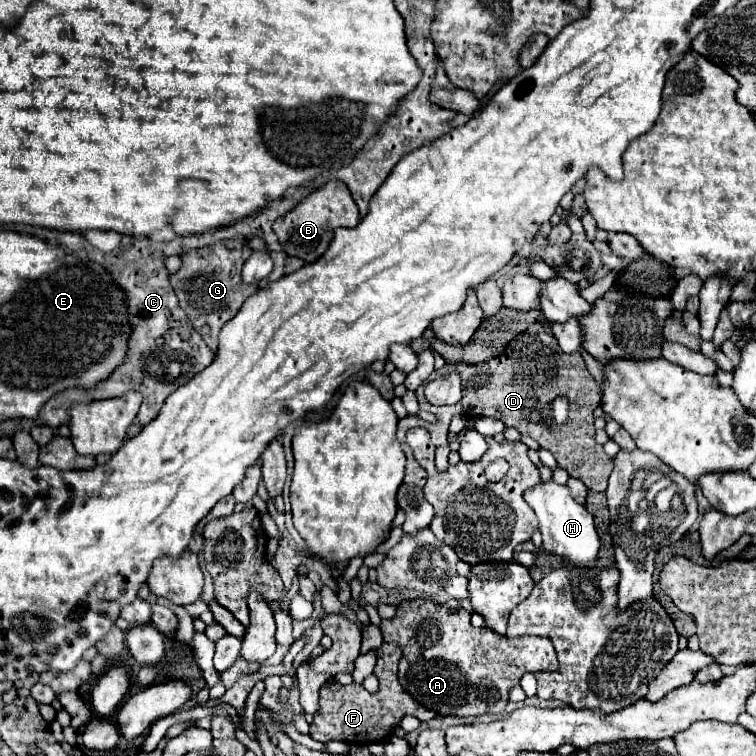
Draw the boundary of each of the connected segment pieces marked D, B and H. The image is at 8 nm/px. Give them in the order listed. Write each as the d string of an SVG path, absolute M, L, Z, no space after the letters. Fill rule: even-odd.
M540 322L528 326L528 330L520 336L516 336L504 350L504 354L492 358L490 362L482 362L476 366L464 366L464 364L446 364L444 368L434 371L430 377L416 390L418 402L422 410L434 412L438 416L438 422L429 423L421 418L404 418L398 422L396 436L404 444L405 455L410 450L410 456L414 457L412 450L406 445L406 432L410 428L422 426L431 435L431 440L436 447L447 443L448 427L454 414L464 416L488 416L494 420L504 422L506 426L516 428L522 436L530 436L536 442L540 442L542 448L550 450L558 462L560 468L564 468L572 478L582 480L588 490L604 492L608 484L608 476L612 472L612 458L604 452L600 444L594 440L594 416L592 410L600 404L600 394L594 378L590 376L586 362L580 352L564 354L552 334L552 330ZM458 372L462 378L462 400L454 406L434 406L426 400L424 388L426 385L441 376ZM556 396L568 396L570 400L570 418L564 426L554 426L548 404Z
M330 180L320 190L312 192L308 198L304 198L294 210L290 210L286 216L278 218L274 222L274 232L288 256L298 256L304 262L318 260L334 234L334 228L354 228L360 222L358 208L348 192L348 188L342 182Z
M548 482L548 484L540 484L532 490L524 492L526 502L534 508L538 520L540 520L540 532L542 532L542 548L544 552L554 554L556 558L562 558L566 562L572 562L578 572L580 572L580 594L584 598L594 598L594 594L598 592L596 580L590 576L592 566L598 560L598 552L600 552L600 536L596 532L594 526L594 516L578 502L574 502L574 498L570 496L568 486L560 486L556 482Z

